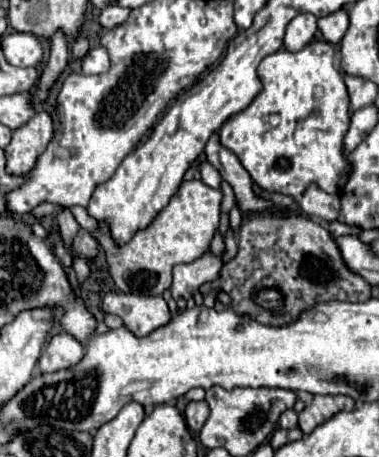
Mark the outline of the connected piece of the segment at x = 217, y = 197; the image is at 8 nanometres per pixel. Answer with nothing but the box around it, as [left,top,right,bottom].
[70,181,223,295]

